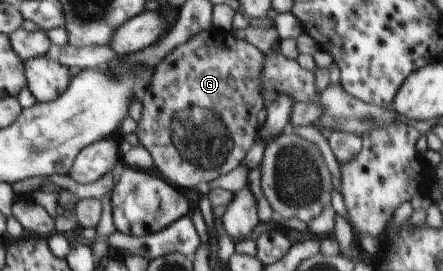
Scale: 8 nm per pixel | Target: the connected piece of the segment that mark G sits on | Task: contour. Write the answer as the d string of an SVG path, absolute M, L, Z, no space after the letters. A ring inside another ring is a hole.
M211 27L209 30L194 35L187 43L176 47L154 67L154 73L149 81L149 85L146 87L143 99L140 100L142 102L142 116L138 122L136 134L138 135L140 145L150 151L157 171L163 175L163 179L166 179L167 183L181 190L195 188L198 184L210 182L221 174L228 174L241 165L243 158L247 155L247 152L258 137L257 113L267 106L262 96L261 70L264 57L265 54L256 47L253 47L253 44L247 43L245 40L238 40L235 37L234 31L226 32L225 30Z

